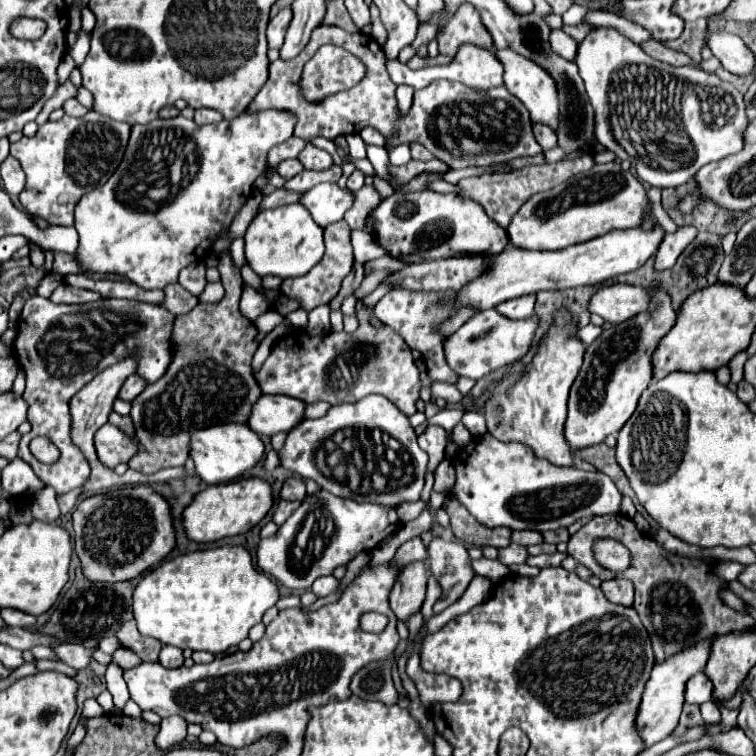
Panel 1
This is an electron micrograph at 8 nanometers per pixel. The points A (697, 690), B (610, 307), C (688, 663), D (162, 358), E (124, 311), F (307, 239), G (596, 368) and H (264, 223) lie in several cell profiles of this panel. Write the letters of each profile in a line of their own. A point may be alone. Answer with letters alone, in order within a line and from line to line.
A
B
C
D E
F H
G

